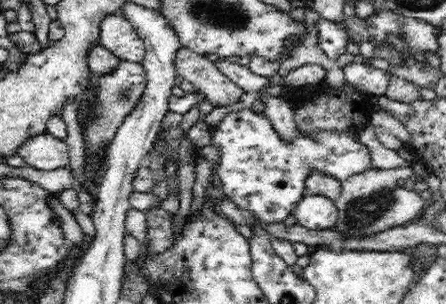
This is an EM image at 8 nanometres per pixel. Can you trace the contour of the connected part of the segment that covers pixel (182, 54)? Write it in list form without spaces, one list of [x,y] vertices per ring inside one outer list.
[[[180,47],[178,49],[175,60],[175,71],[177,74],[180,74],[186,82],[192,83],[195,90],[204,93],[205,98],[208,99],[214,107],[234,104],[238,102],[240,96],[242,96],[243,88],[240,88],[240,86],[230,81],[212,61],[206,59],[206,56],[196,54],[189,48]]]

